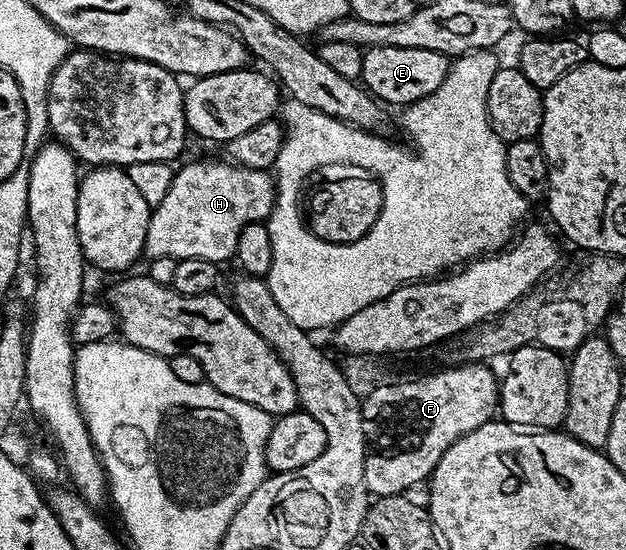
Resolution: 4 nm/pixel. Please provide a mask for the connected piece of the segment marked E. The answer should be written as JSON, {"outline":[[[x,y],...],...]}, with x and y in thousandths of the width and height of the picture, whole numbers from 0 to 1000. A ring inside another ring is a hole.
{"outline":[[[604,84],[581,95],[575,145],[602,182],[615,191],[657,193],[674,178],[693,171],[700,156],[716,140],[717,104],[700,98],[700,91],[655,91],[650,84]]]}

